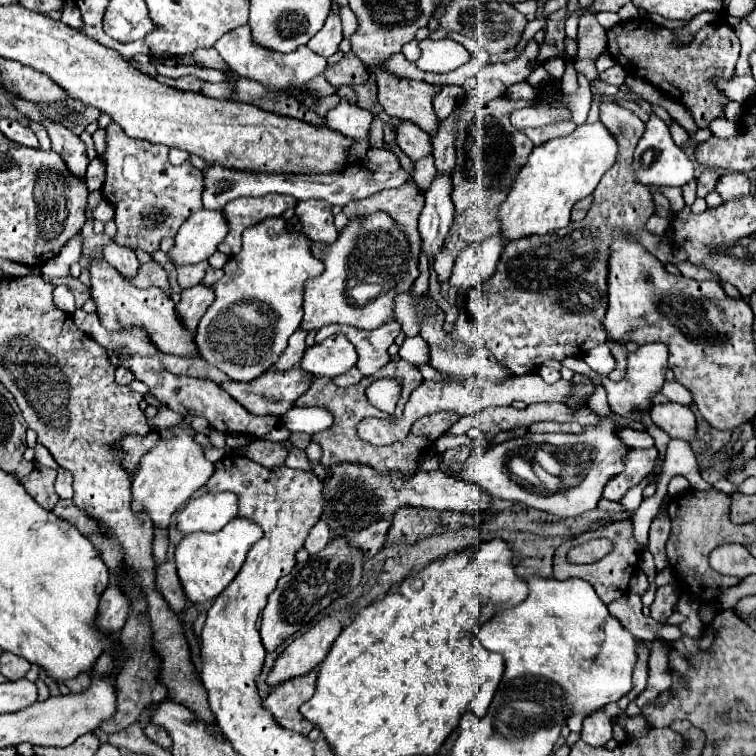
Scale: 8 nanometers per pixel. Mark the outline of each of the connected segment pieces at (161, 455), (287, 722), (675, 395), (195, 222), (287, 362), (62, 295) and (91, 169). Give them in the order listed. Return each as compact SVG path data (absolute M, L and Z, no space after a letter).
M172 428L172 432L176 434L174 440L160 440L144 458L140 464L140 470L136 474L136 478L132 480L132 510L134 516L140 518L142 514L146 514L156 530L162 530L164 534L168 534L168 526L170 526L170 518L172 514L178 510L178 506L182 506L186 500L192 498L192 494L196 490L200 490L208 478L214 472L214 464L210 460L206 460L200 444L194 442L192 434L184 428Z
M312 670L308 676L296 676L296 680L284 680L284 684L276 686L272 694L264 700L264 706L272 712L276 722L284 728L296 730L300 734L308 734L314 724L300 716L300 706L312 698L316 688L318 672Z
M666 380L664 382L664 386L662 386L662 394L666 396L666 398L670 398L670 400L674 400L674 402L680 402L680 404L692 404L692 394L682 386L682 384L678 384L676 380Z
M198 210L180 226L170 258L176 266L208 260L226 234L228 220L224 220L222 210Z
M298 328L292 336L290 336L290 344L288 344L288 348L280 354L280 358L278 358L278 362L274 364L274 368L276 370L288 370L288 368L296 368L298 364L300 364L300 360L302 360L302 356L304 356L304 352L306 352L306 332L302 330L302 328Z
M59 285L53 292L54 303L66 314L73 314L76 310L75 299L69 298L69 288L65 285Z
M96 157L87 168L85 183L88 190L100 190L105 181L105 168L103 162Z

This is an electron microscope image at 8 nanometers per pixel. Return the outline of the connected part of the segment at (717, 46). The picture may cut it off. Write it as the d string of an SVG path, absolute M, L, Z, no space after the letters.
M632 18L632 20L620 22L618 26L608 30L608 52L630 76L640 76L642 80L650 82L652 86L656 86L658 90L662 90L666 94L678 94L676 100L682 102L690 110L698 128L708 128L712 120L726 118L724 116L724 106L730 100L716 88L714 78L718 78L718 76L734 78L734 66L736 66L736 60L738 60L738 54L740 54L740 40L730 26L714 26L714 24L700 28L688 44L678 46L676 40L678 40L676 30L662 28L648 18Z

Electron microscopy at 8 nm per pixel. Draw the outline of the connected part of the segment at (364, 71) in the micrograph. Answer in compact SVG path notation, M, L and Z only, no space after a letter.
M350 52L348 56L344 54L344 58L330 66L326 70L326 80L336 88L336 86L358 86L358 84L366 84L370 78L368 68L364 68L364 64Z

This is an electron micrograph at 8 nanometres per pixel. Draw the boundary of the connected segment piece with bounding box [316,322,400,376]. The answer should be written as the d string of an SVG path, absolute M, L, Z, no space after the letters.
M388 322L376 330L360 330L360 328L352 328L346 324L330 324L330 326L324 326L318 330L316 342L322 342L336 332L344 332L348 336L348 340L356 346L356 352L358 352L356 367L362 375L372 376L384 364L390 362L388 348L394 344L394 338L400 332L400 324Z

